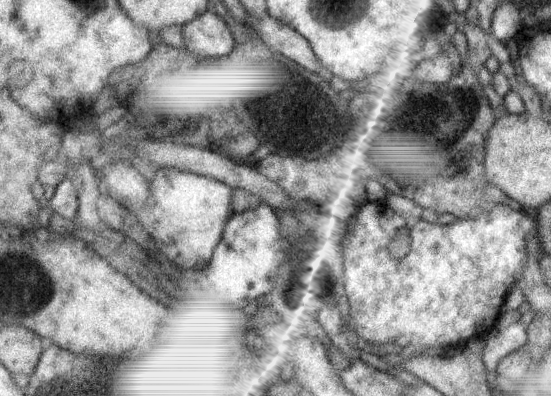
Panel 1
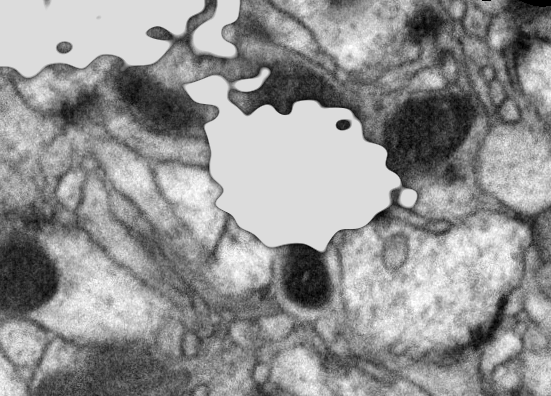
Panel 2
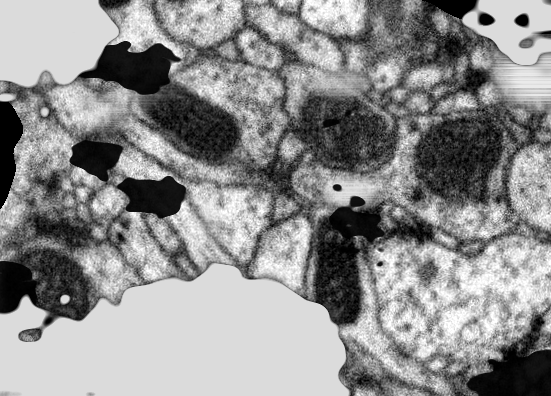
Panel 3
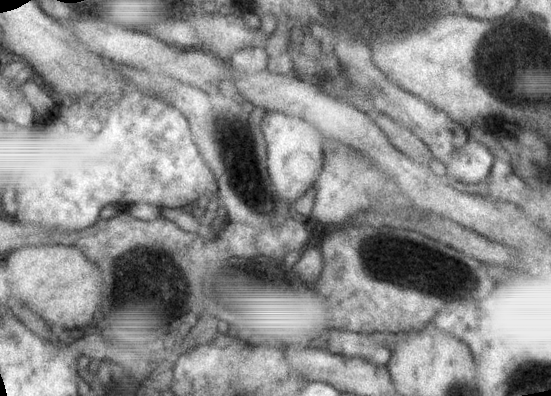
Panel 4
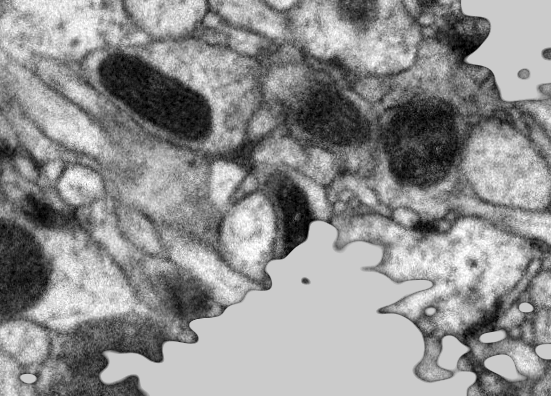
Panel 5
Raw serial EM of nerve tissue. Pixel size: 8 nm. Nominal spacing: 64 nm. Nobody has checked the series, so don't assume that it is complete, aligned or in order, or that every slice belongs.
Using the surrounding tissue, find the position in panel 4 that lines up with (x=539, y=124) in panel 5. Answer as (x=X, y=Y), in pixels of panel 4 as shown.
(x=38, y=334)

